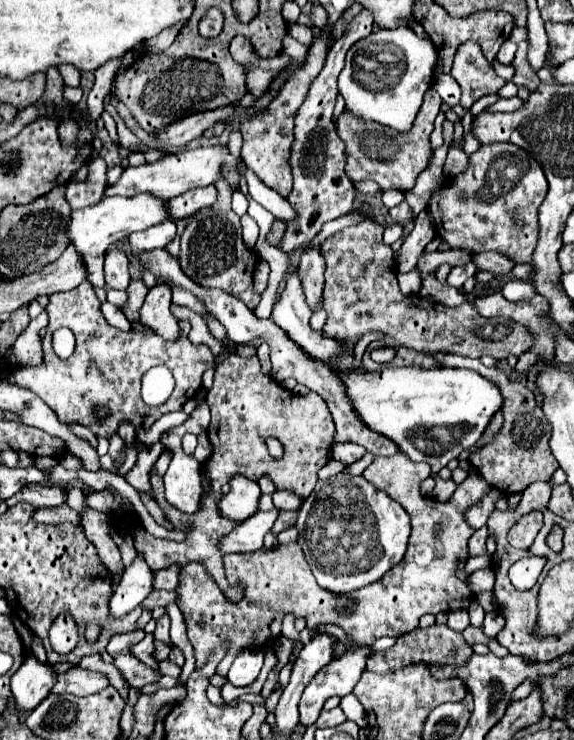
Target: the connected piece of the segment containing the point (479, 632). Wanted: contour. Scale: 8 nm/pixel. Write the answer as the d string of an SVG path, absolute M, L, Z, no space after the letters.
M474 625L466 627L466 631L464 631L462 635L464 635L464 639L466 639L468 645L474 645L474 643L490 643L490 641L494 641L492 637L488 637L488 635L484 633L482 627L474 627Z

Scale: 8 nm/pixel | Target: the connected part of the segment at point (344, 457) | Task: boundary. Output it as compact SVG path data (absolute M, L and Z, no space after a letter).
M336 443L332 447L332 457L338 459L338 461L344 461L348 465L358 461L364 453L366 453L366 449L360 447L360 445L354 445L354 443Z

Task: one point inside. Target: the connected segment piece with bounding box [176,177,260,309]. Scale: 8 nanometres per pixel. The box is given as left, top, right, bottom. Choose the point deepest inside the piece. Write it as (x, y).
(211, 251)

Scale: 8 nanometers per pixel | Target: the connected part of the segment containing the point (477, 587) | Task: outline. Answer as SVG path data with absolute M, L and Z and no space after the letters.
M478 569L470 575L470 589L472 593L484 591L484 589L492 589L494 585L494 573L492 569Z

